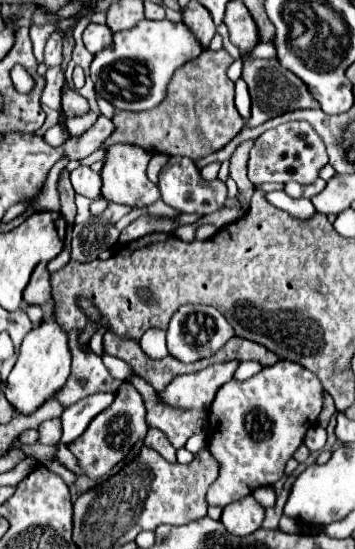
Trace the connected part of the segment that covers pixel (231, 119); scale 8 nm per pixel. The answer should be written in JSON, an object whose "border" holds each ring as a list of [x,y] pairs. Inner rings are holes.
{"border":[[[203,50],[197,58],[193,58],[193,62],[187,62],[173,74],[161,106],[141,114],[115,110],[115,132],[101,147],[108,148],[117,142],[131,142],[151,154],[159,152],[187,156],[193,162],[221,150],[221,146],[227,146],[229,140],[233,140],[233,136],[237,136],[245,126],[245,120],[237,114],[233,104],[235,84],[227,78],[227,68],[231,62],[233,58],[225,50]]]}

